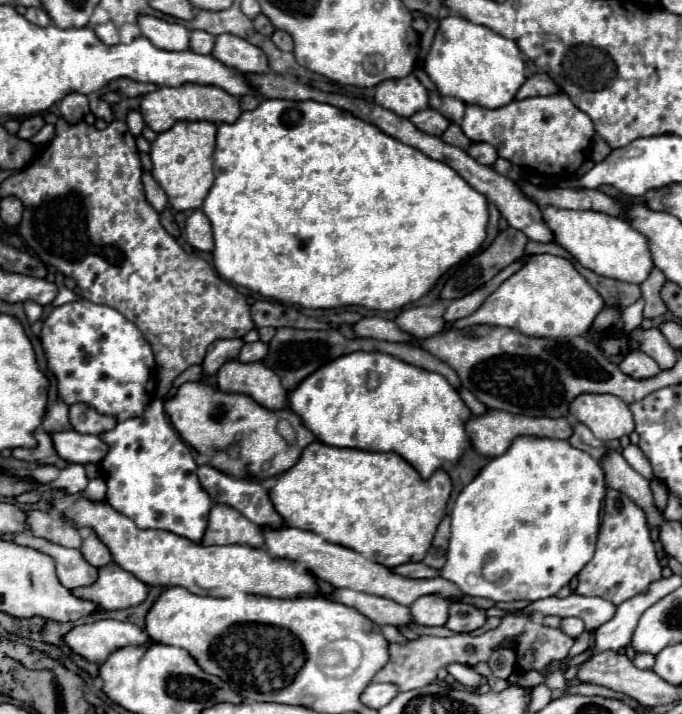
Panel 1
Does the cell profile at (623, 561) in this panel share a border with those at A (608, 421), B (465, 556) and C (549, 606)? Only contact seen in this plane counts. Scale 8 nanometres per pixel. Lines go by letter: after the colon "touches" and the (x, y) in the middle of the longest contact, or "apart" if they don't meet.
A: apart
B: touches (597, 534)
C: touches (597, 596)

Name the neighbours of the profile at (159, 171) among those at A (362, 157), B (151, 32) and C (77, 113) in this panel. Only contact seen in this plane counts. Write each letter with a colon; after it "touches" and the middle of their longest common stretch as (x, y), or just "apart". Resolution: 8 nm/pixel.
A: touches (212, 167)
B: apart
C: apart

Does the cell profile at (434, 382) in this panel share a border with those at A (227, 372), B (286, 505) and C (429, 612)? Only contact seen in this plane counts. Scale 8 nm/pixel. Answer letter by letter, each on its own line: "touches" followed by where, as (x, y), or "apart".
A: touches (286, 398)
B: touches (381, 451)
C: apart

